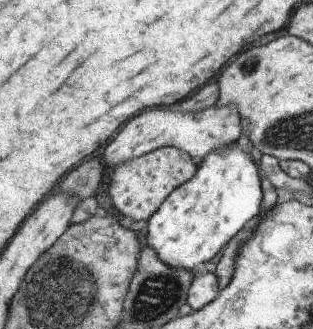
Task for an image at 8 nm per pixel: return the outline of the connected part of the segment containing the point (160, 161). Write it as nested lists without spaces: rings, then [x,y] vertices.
[[[159,148],[119,164],[109,172],[107,191],[118,213],[133,221],[146,221],[158,210],[161,202],[182,183],[193,177],[197,167],[190,155],[175,148]]]

